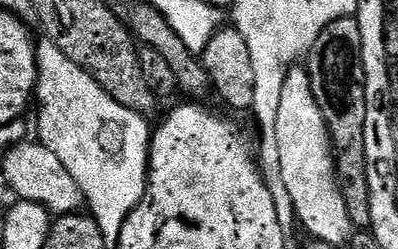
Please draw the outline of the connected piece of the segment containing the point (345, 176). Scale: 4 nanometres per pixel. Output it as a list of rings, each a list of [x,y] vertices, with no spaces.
[[[355,16],[343,17],[334,19],[334,23],[327,25],[322,35],[318,35],[318,39],[313,43],[311,53],[307,54],[306,68],[312,90],[318,99],[318,107],[322,107],[322,115],[328,124],[328,133],[332,136],[332,148],[336,158],[336,180],[340,182],[342,199],[346,199],[346,211],[357,230],[371,230],[370,187],[366,159],[366,91],[363,82],[362,27],[359,20]]]

